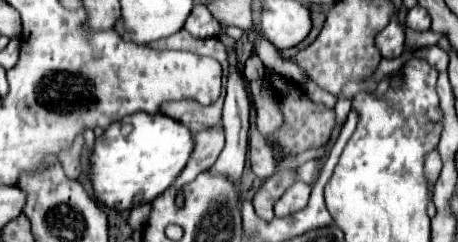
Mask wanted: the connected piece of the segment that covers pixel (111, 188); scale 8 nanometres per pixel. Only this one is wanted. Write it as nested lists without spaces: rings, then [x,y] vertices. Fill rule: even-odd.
[[[134,113],[118,123],[112,123],[92,153],[90,179],[96,197],[114,209],[134,209],[152,203],[162,195],[182,173],[194,151],[194,135],[180,121],[162,113]]]

